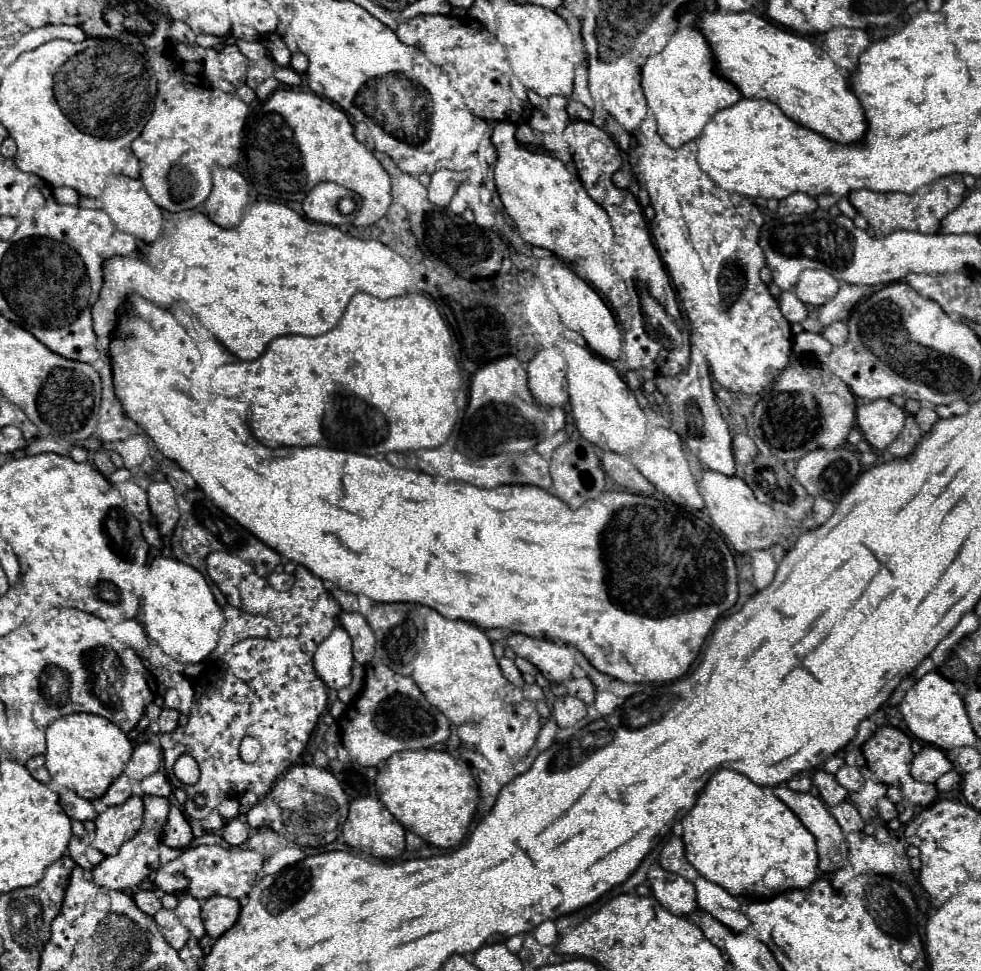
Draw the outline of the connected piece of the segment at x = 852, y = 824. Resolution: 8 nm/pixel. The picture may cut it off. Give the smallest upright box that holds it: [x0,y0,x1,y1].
[832,801,864,835]

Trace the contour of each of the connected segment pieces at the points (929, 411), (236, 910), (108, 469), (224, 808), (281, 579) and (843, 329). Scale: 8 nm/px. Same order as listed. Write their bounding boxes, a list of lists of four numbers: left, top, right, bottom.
[[916,407,938,433],[200,895,240,937],[92,451,116,475],[218,797,238,819],[268,571,296,591],[822,321,848,345]]

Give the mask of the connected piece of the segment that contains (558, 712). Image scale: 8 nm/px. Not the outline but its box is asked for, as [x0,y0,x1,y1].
[554,695,588,727]

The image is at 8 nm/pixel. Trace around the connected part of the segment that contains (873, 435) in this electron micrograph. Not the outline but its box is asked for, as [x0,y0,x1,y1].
[856,399,906,451]

